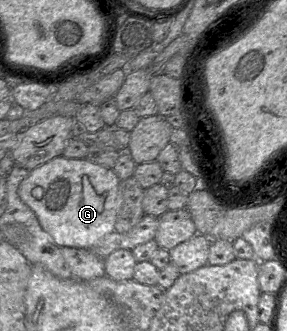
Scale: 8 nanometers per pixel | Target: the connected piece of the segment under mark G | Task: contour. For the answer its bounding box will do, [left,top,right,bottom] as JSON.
[18,156,122,248]

